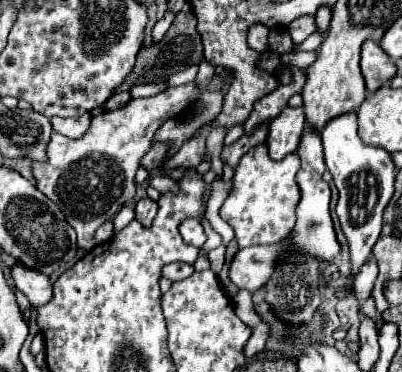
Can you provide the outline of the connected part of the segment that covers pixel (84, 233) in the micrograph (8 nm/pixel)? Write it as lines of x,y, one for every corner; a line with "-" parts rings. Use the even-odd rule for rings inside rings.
187,83
187,85
179,85
179,87
169,87
163,93
153,95
153,97
131,99
127,105
123,105
119,109
105,111
105,113
93,117
87,133
79,139
69,139
65,135
53,133
51,141
47,143
47,151
45,151
47,161
43,161
43,163
31,161
31,171
33,171
33,177
37,181
35,187
61,207
61,211
65,213
65,221
75,229
77,243
83,251
89,251
97,245
95,243
97,227
101,223
113,219
119,213
119,209
135,197
135,173
139,169
143,155
151,149
155,131
167,119
173,119
179,113
183,113
193,101
199,99
199,95
201,95
201,89
195,83

